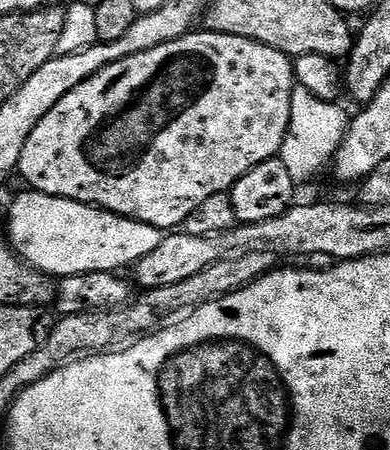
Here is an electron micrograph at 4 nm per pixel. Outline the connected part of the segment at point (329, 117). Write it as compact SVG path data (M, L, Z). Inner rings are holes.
M294 87L291 98L291 122L285 135L285 145L279 158L291 173L294 185L309 184L321 171L328 169L333 157L341 148L343 138L349 129L350 117L340 108L340 103L320 101L310 90Z

